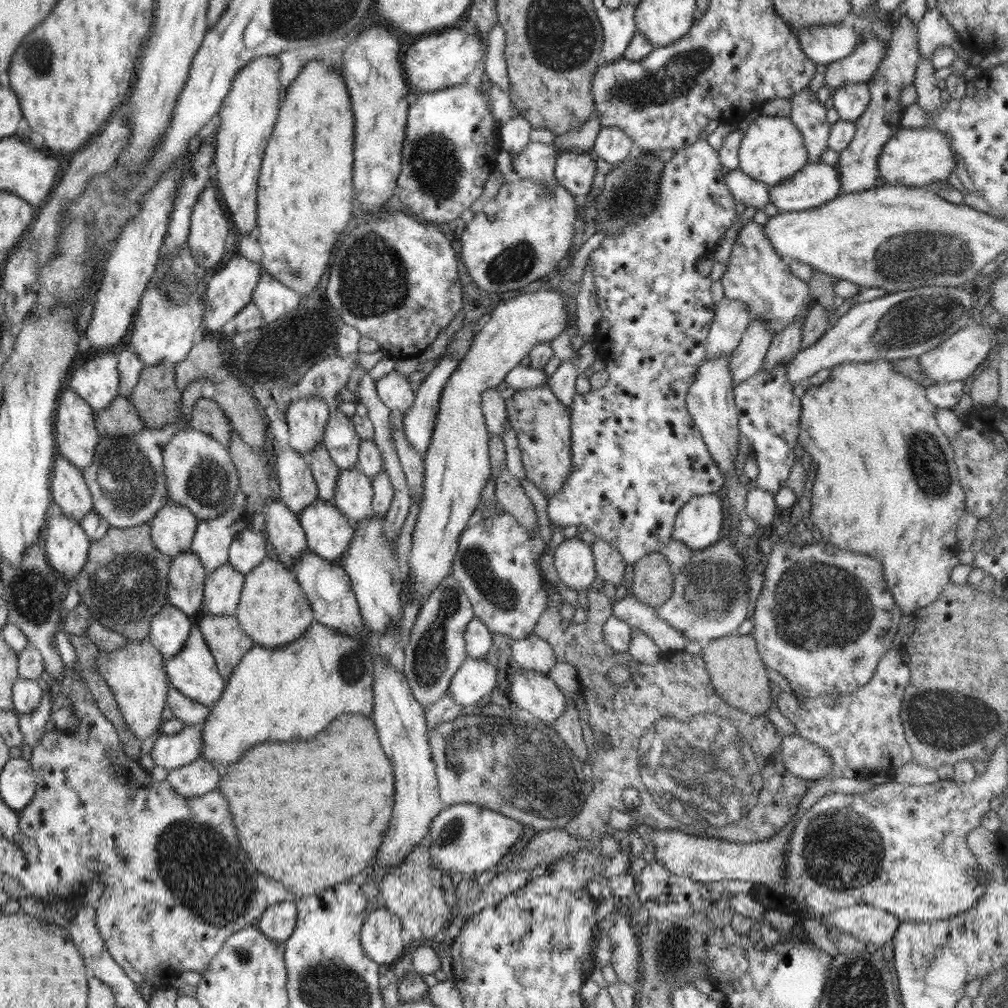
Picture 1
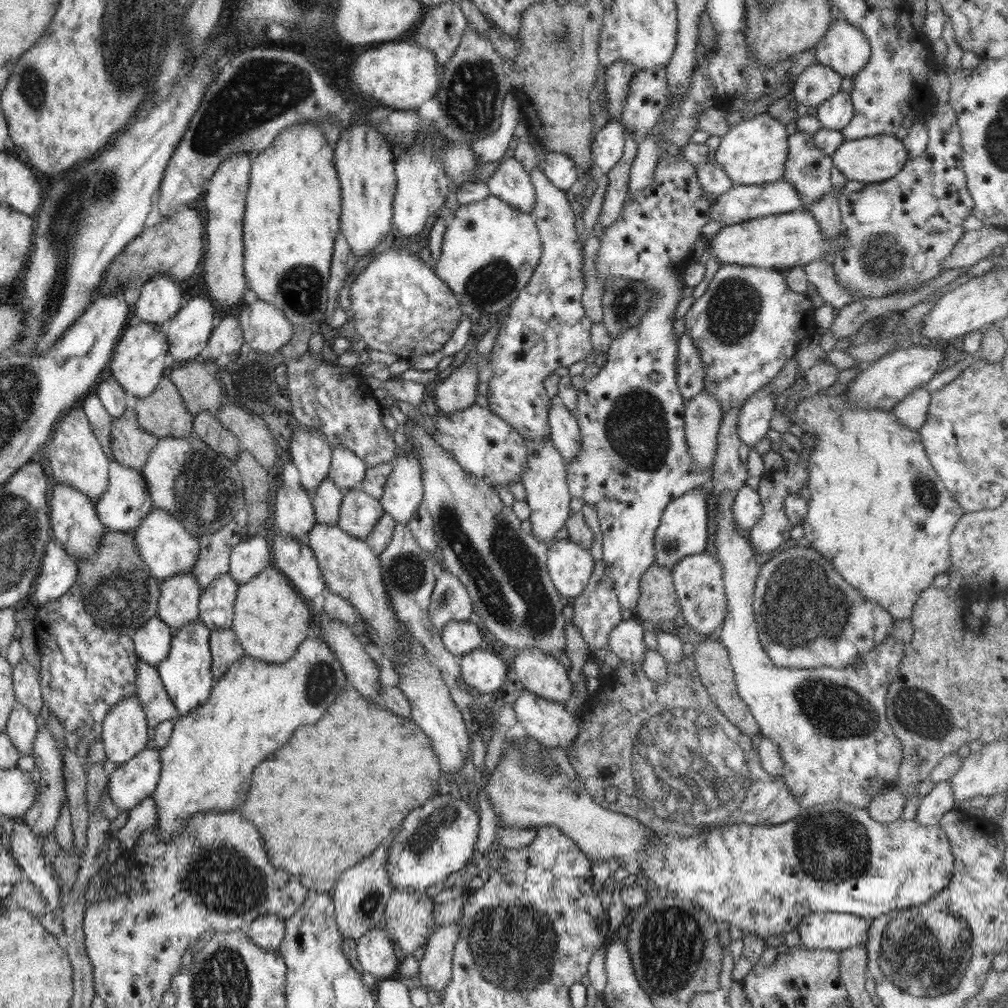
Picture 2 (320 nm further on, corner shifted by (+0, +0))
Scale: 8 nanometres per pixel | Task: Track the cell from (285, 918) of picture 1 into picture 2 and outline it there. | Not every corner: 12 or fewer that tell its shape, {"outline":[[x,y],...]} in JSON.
{"outline":[[262,915],[245,929],[260,948],[276,951],[286,930],[285,919]]}

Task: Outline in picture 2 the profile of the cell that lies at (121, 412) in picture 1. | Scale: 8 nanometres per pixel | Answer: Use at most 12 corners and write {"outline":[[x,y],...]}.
{"outline":[[135,410],[111,424],[116,462],[141,470],[159,441]]}

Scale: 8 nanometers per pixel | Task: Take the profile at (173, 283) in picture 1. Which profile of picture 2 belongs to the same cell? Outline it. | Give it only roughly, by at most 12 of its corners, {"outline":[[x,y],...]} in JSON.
{"outline":[[135,321],[105,375],[144,398],[170,365],[166,325]]}

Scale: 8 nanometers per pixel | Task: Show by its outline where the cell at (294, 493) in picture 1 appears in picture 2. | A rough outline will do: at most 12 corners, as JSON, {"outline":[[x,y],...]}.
{"outline":[[280,486],[277,531],[307,544],[317,523],[311,493]]}

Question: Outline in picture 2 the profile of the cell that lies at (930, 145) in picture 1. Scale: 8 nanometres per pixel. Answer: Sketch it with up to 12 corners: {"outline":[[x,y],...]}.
{"outline":[[894,135],[844,141],[831,156],[847,181],[882,183],[910,162]]}

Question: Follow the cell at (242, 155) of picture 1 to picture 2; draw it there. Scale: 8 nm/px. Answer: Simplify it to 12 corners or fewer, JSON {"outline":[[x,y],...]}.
{"outline":[[258,153],[222,162],[206,189],[207,296],[246,290],[243,222]]}

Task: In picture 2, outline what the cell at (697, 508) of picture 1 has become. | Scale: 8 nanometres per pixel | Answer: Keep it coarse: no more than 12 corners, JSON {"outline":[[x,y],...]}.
{"outline":[[700,487],[671,500],[654,537],[655,564],[704,552]]}

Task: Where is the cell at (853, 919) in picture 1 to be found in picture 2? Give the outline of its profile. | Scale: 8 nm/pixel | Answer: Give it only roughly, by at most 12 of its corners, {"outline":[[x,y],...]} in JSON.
{"outline":[[809,912],[796,929],[806,948],[864,943],[867,918]]}

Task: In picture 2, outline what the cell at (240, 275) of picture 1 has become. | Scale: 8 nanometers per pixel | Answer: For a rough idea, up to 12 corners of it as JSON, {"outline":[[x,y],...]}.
{"outline":[[192,294],[168,321],[171,361],[199,358],[217,307]]}

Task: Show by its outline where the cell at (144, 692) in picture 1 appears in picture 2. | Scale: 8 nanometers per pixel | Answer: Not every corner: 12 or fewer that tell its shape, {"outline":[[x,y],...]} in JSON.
{"outline":[[137,694],[106,714],[103,758],[118,765],[151,745]]}

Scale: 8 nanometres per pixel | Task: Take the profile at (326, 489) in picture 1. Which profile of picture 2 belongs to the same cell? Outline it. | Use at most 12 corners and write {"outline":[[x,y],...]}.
{"outline":[[330,478],[311,493],[318,523],[337,524],[344,492]]}

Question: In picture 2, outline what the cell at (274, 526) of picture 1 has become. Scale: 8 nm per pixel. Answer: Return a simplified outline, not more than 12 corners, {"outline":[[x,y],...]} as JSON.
{"outline":[[279,531],[275,568],[303,599],[326,584],[312,549]]}

